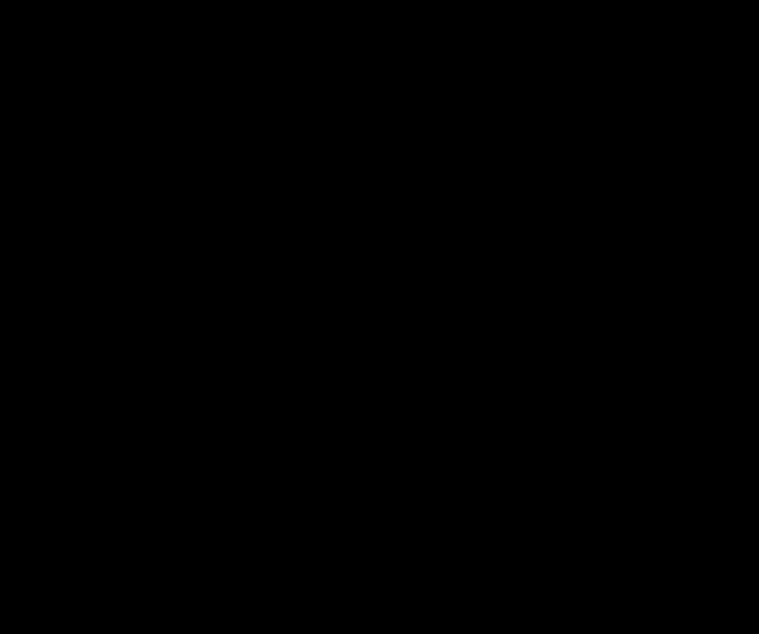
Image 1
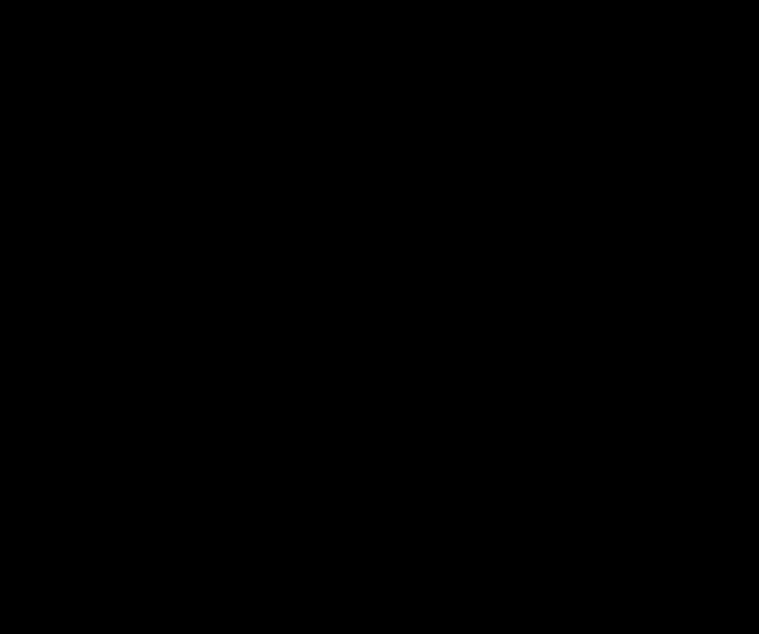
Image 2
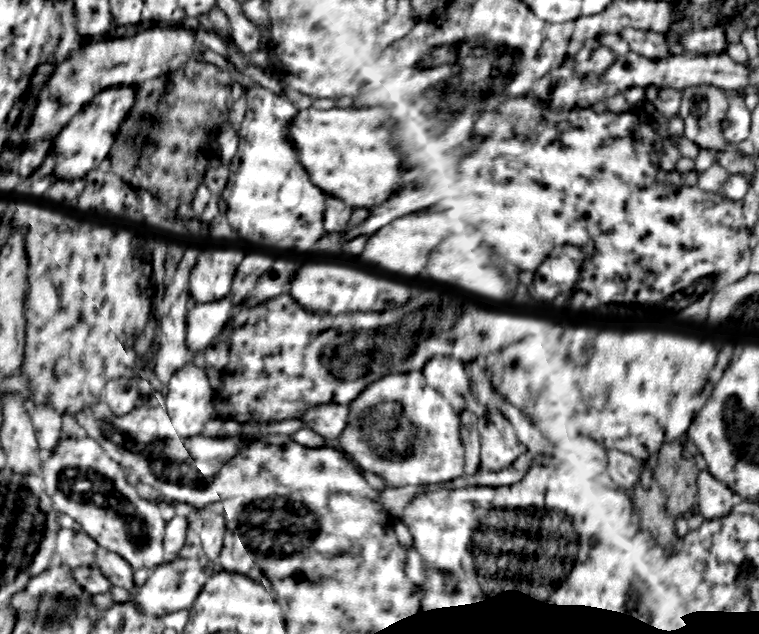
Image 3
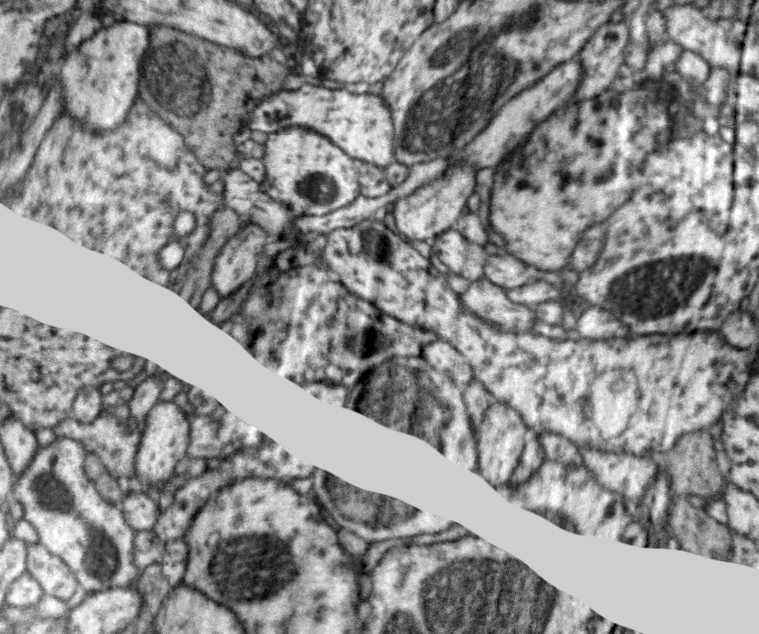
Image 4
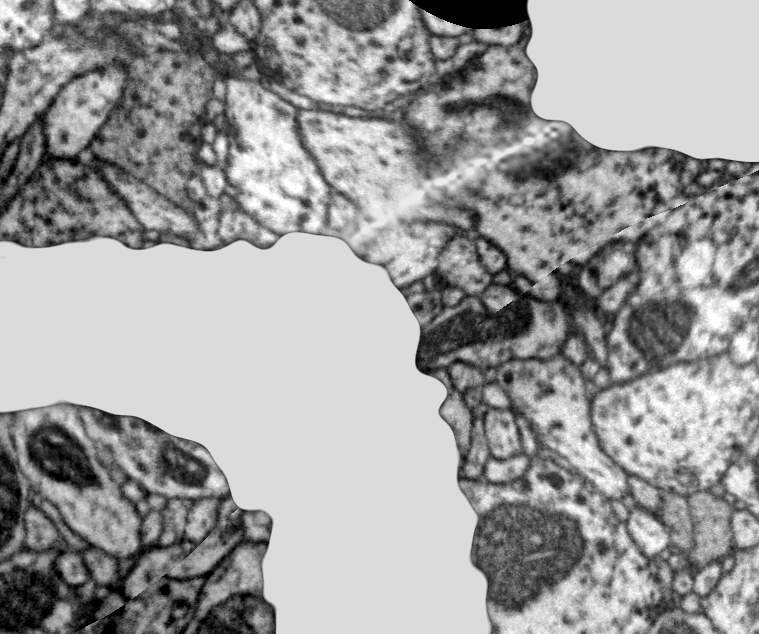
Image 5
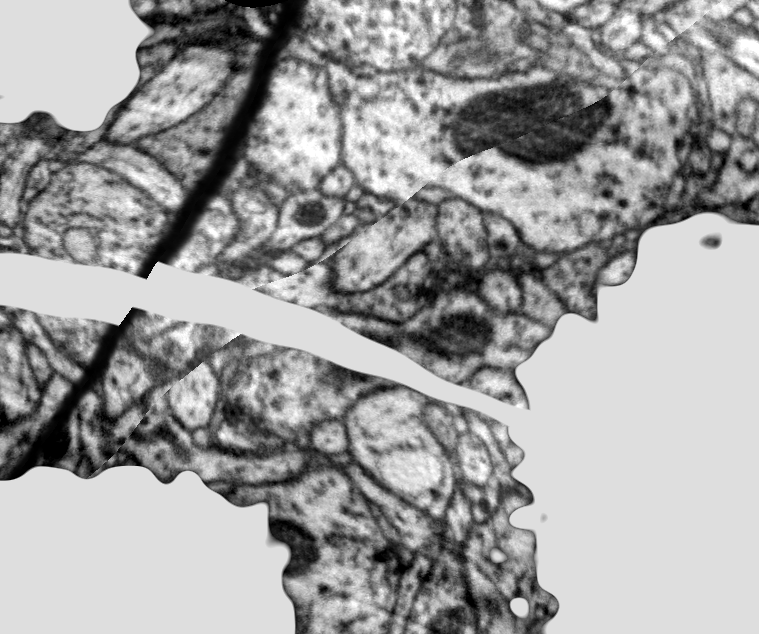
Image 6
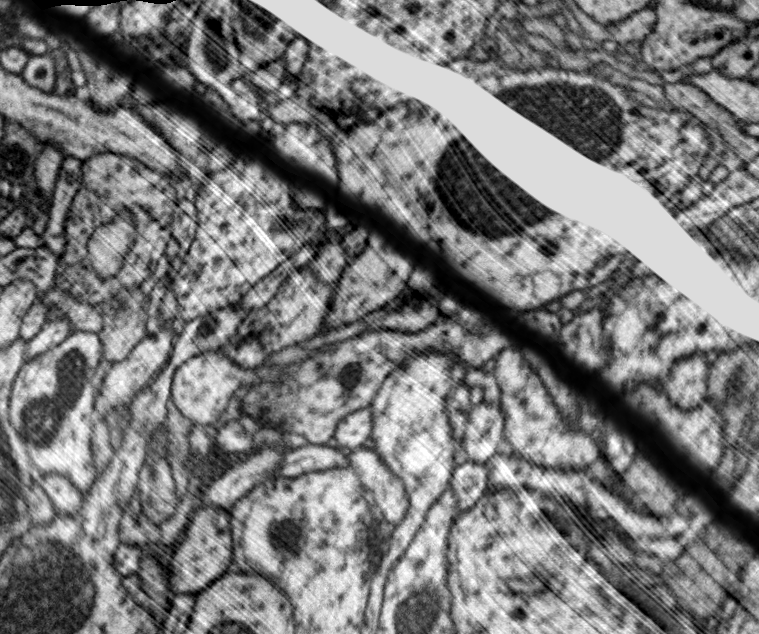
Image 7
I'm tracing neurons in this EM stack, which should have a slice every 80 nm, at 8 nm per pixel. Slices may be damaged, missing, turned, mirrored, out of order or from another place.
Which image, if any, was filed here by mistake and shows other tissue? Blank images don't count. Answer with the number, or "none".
none

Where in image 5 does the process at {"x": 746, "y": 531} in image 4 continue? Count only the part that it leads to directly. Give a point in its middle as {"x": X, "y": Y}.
{"x": 748, "y": 532}

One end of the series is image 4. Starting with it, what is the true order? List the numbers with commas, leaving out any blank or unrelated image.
4, 3, 5, 6, 7

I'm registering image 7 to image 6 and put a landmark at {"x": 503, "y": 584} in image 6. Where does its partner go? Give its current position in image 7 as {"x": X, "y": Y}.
{"x": 474, "y": 568}

